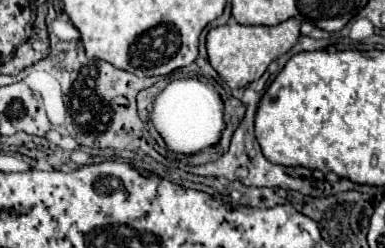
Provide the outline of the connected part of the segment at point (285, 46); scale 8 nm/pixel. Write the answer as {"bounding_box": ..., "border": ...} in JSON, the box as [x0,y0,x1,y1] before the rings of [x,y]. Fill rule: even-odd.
{"bounding_box":[205,18,301,88],"border":[[[289,18],[275,26],[243,26],[229,22],[225,26],[211,28],[205,42],[209,64],[229,88],[245,88],[253,80],[259,80],[277,56],[289,52],[295,46],[299,38],[299,26],[301,22],[297,18]]]}

